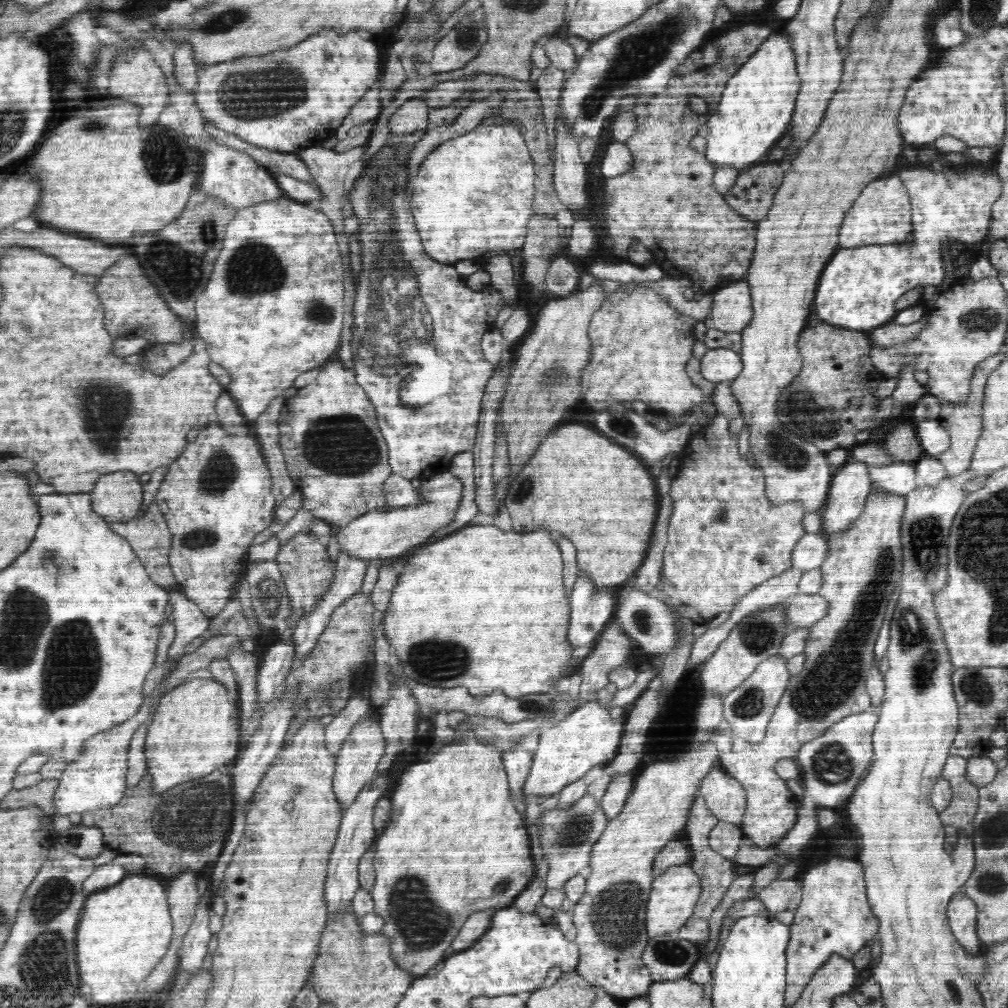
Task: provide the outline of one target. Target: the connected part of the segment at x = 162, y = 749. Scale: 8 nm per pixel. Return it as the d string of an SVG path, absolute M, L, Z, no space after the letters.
M196 678L178 685L159 700L158 708L149 722L145 738L145 761L147 772L153 778L154 792L166 792L176 784L188 782L214 772L220 764L233 764L238 757L238 708L232 704L226 687L214 680Z

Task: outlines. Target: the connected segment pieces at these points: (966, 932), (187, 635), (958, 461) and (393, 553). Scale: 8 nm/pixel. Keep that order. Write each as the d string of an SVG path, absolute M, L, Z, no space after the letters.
M962 890L956 893L947 906L947 917L957 941L969 954L980 950L981 939L977 935L977 908L975 902Z
M169 590L168 603L173 607L173 611L171 612L173 618L172 624L175 625L174 642L170 646L168 657L170 657L174 663L170 664L171 667L165 675L165 678L174 670L175 666L178 665L180 660L185 656L184 649L187 644L190 644L194 638L200 636L208 628L210 619L198 608L198 606L196 606L196 603L193 600L190 600L179 591Z
M1002 352L994 356L988 356L982 362L978 362L978 366L974 368L974 374L970 378L970 394L968 394L968 398L964 402L950 403L941 400L941 398L939 399L941 410L936 420L950 435L951 446L942 454L938 454L936 458L945 466L948 477L960 476L966 469L969 469L977 443L982 434L982 406L985 396L985 385L990 372L995 370L1000 362L1002 362Z
M449 471L432 479L422 480L421 486L417 488L417 494L421 496L417 505L370 511L347 523L346 528L338 532L338 542L342 546L340 551L369 563L377 558L385 561L404 556L409 548L424 546L444 538L448 532L442 528L446 528L454 520L462 500L462 488L462 480Z

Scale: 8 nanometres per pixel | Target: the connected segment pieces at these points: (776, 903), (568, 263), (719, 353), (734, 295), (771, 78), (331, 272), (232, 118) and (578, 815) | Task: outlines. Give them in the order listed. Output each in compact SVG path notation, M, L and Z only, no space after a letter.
M775 878L764 886L758 898L772 912L784 912L784 910L796 910L802 898L802 887L800 880Z
M556 256L545 274L545 290L554 296L564 297L579 289L580 273L568 256Z
M709 349L700 364L701 375L714 383L733 381L743 369L741 354L730 349Z
M746 280L727 283L713 292L712 322L722 332L741 332L753 320L750 285Z
M782 32L777 37L768 38L742 64L742 70L726 82L726 90L713 115L718 118L708 120L706 160L716 170L732 168L740 172L755 166L755 163L758 165L766 155L774 154L778 140L786 134L792 120L800 87L790 36Z
M285 196L271 202L260 202L258 205L237 210L234 218L227 224L225 240L217 260L214 261L212 276L207 282L206 292L202 292L204 296L198 296L195 310L196 319L192 329L207 344L211 361L220 364L228 371L231 381L226 387L226 392L230 393L235 404L238 405L242 416L249 423L249 427L253 420L260 417L272 404L274 398L278 398L286 388L294 386L294 380L302 372L324 366L340 346L340 334L342 334L342 326L344 326L342 320L344 320L344 310L346 310L346 304L344 304L346 288L344 288L344 266L342 265L342 256L338 251L336 234L333 223L318 207L294 201Z
M322 30L288 50L222 62L206 68L204 72L198 70L200 80L197 82L196 102L205 122L220 130L238 134L240 140L260 148L296 154L304 148L322 144L332 136L332 132L336 133L354 104L372 84L380 81L383 72L380 58L374 41L362 39L357 31L338 36L334 30Z
M586 794L573 802L568 809L551 809L540 815L542 828L538 832L538 840L542 846L543 860L548 864L546 886L548 889L562 889L567 880L588 870L594 843L606 830L609 823L604 809L598 799Z

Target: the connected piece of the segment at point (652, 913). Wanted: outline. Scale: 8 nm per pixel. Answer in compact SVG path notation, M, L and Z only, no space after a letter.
M688 864L671 866L664 874L654 878L646 909L646 933L648 938L682 929L693 913L701 893L701 879Z

